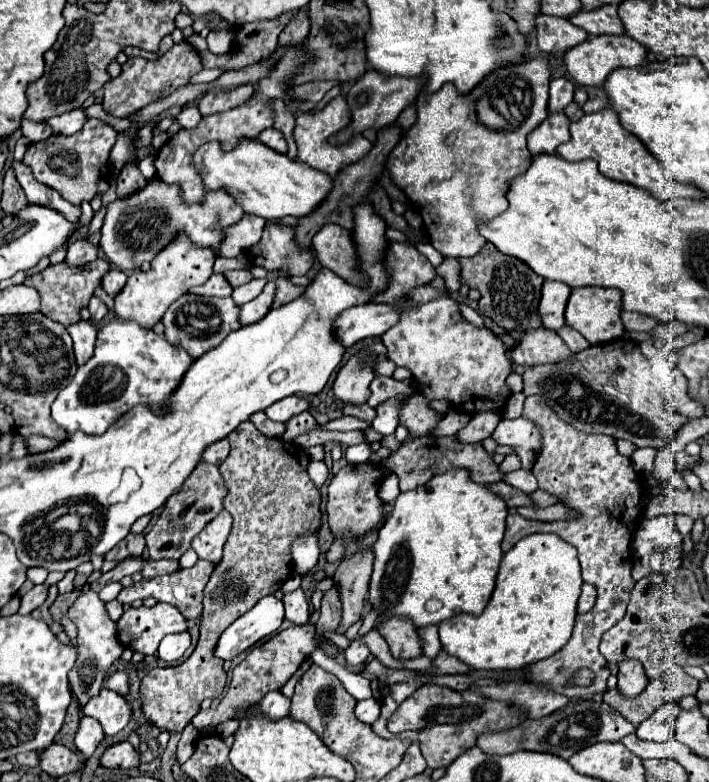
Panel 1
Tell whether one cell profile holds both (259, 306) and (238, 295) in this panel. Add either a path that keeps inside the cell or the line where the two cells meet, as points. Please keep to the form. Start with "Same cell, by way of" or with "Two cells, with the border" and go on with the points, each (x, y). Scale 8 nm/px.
Two cells, with the border (239, 306), (255, 299), (266, 286), (269, 277)

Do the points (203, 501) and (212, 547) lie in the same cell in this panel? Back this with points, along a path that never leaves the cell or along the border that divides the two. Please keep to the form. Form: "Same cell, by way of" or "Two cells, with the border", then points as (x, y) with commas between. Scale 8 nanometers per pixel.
Two cells, with the border (191, 548), (192, 539), (223, 508)

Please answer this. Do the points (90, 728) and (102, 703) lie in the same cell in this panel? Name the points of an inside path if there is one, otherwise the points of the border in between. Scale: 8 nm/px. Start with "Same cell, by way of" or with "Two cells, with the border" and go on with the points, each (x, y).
Two cells, with the border (81, 714), (88, 715), (88, 717), (93, 717), (94, 719), (97, 719), (100, 722), (100, 725), (102, 726), (105, 735)

